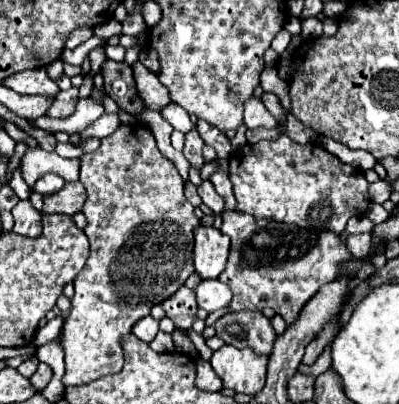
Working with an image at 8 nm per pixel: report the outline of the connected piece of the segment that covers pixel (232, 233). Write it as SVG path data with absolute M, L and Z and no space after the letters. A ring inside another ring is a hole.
M221 213L223 225L221 233L229 235L231 239L231 253L225 271L221 273L219 281L227 283L233 291L233 301L229 305L231 311L241 309L265 309L271 307L277 315L285 319L287 325L293 325L303 309L303 305L325 285L335 281L339 277L339 265L343 261L349 261L353 255L347 251L345 239L341 235L329 233L329 231L309 231L291 223L277 223L267 219L257 219L247 213Z

